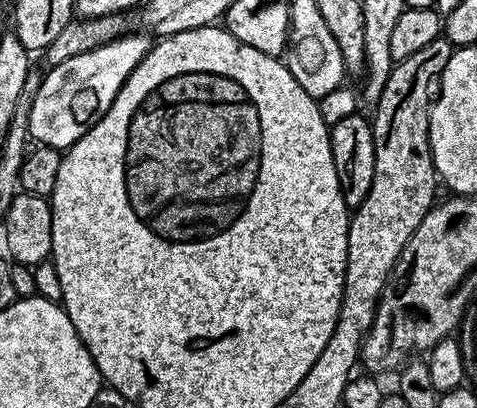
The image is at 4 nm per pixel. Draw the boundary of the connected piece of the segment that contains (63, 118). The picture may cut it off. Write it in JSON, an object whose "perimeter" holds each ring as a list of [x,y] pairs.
{"perimeter":[[[146,33],[130,34],[112,39],[112,42],[85,52],[81,56],[73,56],[61,64],[50,67],[44,73],[43,83],[29,112],[28,132],[40,146],[52,146],[54,150],[63,152],[72,146],[113,104],[117,92],[125,84],[125,80],[137,68],[137,64],[147,55],[149,49]]]}

